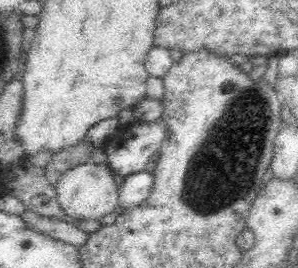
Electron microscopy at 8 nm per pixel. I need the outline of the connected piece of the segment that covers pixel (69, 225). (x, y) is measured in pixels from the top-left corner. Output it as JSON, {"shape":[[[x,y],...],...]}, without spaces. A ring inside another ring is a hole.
{"shape":[[[29,210],[20,214],[29,228],[34,228],[51,238],[66,242],[77,248],[81,246],[89,236],[88,233],[80,229],[79,223],[69,219],[58,219],[55,217],[44,217],[32,213]]]}

